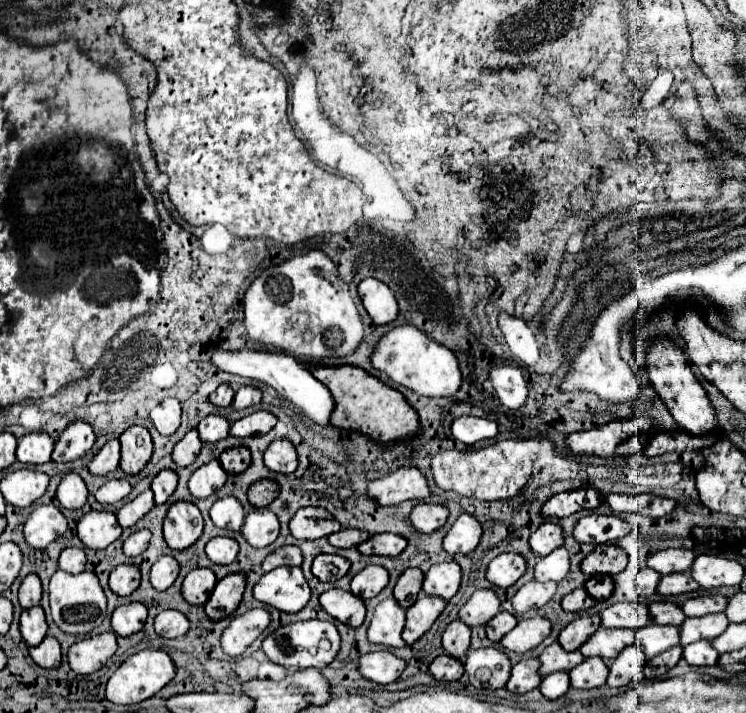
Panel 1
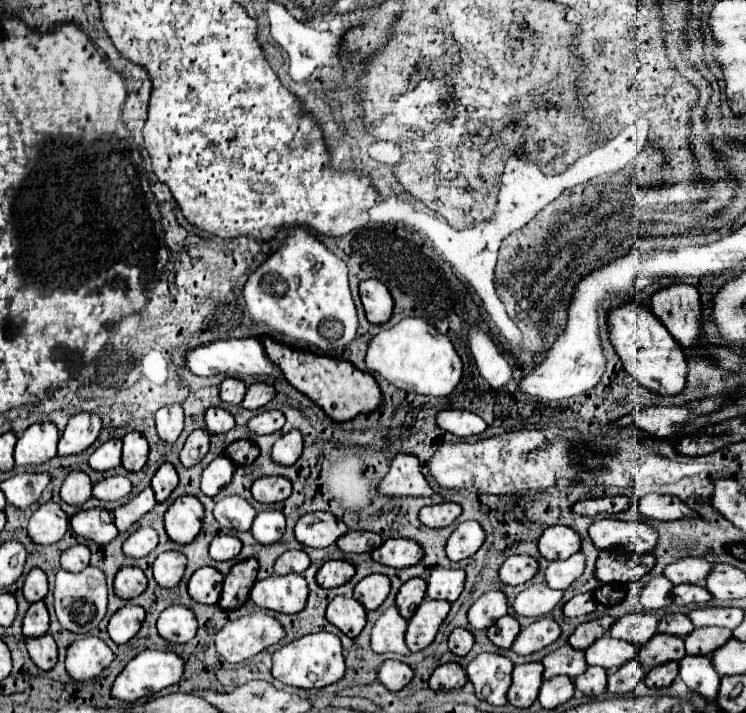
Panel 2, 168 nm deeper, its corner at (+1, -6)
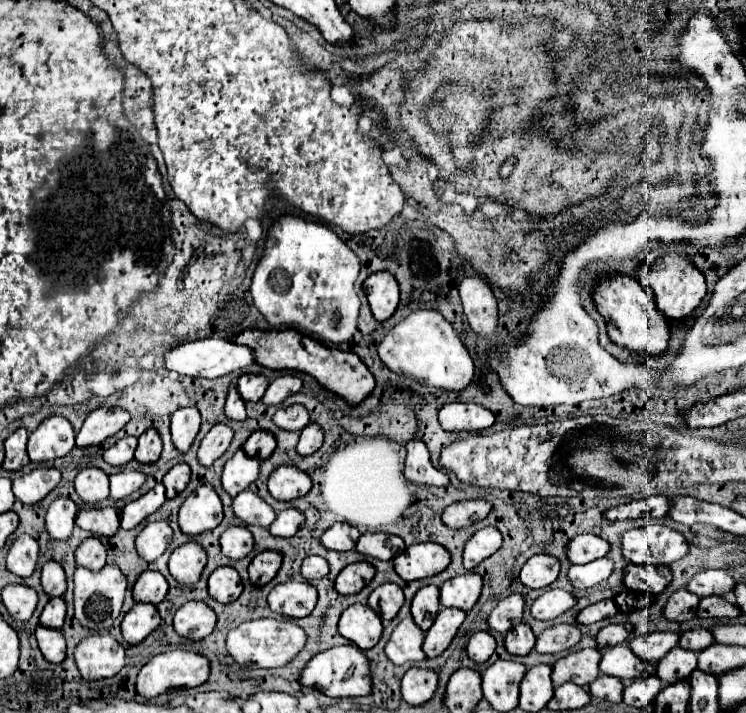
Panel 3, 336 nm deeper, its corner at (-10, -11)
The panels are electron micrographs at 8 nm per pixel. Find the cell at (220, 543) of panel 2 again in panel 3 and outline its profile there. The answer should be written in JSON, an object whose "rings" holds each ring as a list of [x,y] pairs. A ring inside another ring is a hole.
{"rings":[[[228,527],[220,537],[222,553],[230,559],[246,557],[252,551],[252,545],[254,545],[254,537],[248,531],[248,527]]]}

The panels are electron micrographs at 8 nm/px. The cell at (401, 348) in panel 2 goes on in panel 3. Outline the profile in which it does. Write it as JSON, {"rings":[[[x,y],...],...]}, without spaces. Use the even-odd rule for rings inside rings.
{"rings":[[[416,309],[394,325],[378,345],[378,355],[390,371],[404,373],[424,385],[442,387],[446,391],[462,391],[474,377],[474,363],[466,347],[452,325],[434,309]]]}

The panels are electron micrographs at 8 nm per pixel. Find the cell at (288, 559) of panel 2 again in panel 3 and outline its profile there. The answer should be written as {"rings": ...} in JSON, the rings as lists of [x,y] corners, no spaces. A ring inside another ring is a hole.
{"rings":[[[308,557],[304,563],[302,563],[302,577],[308,579],[308,581],[314,581],[314,579],[322,579],[326,577],[330,571],[326,559],[322,557]]]}

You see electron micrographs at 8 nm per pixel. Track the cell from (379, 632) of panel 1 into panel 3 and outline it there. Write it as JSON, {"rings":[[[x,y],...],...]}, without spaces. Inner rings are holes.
{"rings":[[[404,617],[386,645],[386,655],[394,665],[404,665],[408,661],[422,661],[426,659],[422,643],[424,643],[424,631],[416,623],[408,623],[408,617]]]}

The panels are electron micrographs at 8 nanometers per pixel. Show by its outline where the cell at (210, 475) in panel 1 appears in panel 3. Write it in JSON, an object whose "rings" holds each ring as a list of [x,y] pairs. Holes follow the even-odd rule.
{"rings":[[[242,449],[236,451],[232,459],[226,461],[222,473],[222,485],[230,497],[236,497],[240,491],[250,487],[260,475],[260,459],[248,457]]]}

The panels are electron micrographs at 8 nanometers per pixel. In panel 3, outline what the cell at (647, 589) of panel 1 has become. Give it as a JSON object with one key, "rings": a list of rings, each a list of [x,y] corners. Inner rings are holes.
{"rings":[[[680,589],[670,595],[664,613],[668,617],[674,617],[676,621],[684,623],[684,621],[688,621],[690,613],[696,613],[698,603],[700,603],[700,599],[696,599],[696,595],[692,595],[688,589]]]}

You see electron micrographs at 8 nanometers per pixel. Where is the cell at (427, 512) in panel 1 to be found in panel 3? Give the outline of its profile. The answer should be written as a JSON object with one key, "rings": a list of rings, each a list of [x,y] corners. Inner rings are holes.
{"rings":[[[474,499],[474,501],[458,501],[452,503],[450,507],[446,507],[442,519],[448,527],[454,529],[462,529],[472,525],[474,521],[484,519],[488,513],[492,511],[492,503],[482,501],[482,499]]]}

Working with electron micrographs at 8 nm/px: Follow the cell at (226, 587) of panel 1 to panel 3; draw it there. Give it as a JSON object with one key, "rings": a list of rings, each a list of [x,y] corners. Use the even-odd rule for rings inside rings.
{"rings":[[[264,551],[264,553],[258,553],[250,567],[248,567],[248,573],[250,573],[250,581],[256,585],[256,587],[262,587],[266,585],[268,581],[274,579],[274,575],[278,573],[282,565],[282,553],[278,551]]]}

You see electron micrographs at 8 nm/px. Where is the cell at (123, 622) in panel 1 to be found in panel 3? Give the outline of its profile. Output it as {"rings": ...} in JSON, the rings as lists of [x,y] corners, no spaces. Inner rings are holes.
{"rings":[[[136,603],[122,619],[122,635],[130,645],[146,639],[160,625],[160,615],[152,603]]]}

